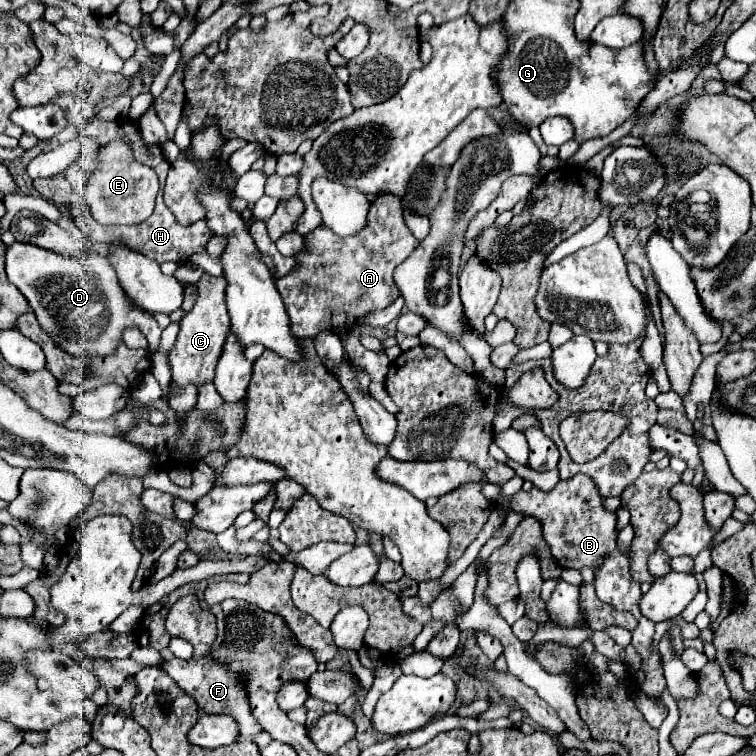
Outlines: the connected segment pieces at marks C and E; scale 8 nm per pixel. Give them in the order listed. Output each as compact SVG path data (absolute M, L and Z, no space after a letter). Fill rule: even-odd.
M202 275L198 285L198 299L196 305L190 313L184 315L180 323L180 333L176 339L176 345L170 351L170 365L172 365L172 385L202 385L214 379L214 369L220 359L222 347L226 343L228 335L228 313L226 313L226 279L224 277L212 277L212 275Z
M124 139L112 141L100 153L100 161L96 163L96 171L92 173L88 185L82 189L82 195L92 211L92 217L100 225L112 223L142 223L154 211L154 199L158 193L158 177L154 171L142 171L142 165L134 159L132 149L124 143Z

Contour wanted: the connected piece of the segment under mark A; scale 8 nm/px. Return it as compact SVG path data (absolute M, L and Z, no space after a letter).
M380 195L372 201L368 225L362 233L338 237L322 225L304 237L308 251L300 253L298 267L276 283L290 315L292 331L300 339L314 339L320 329L354 329L360 317L384 309L398 299L400 291L392 273L418 245L400 209L398 197Z

